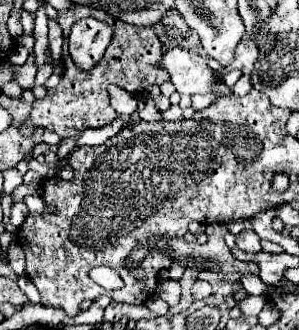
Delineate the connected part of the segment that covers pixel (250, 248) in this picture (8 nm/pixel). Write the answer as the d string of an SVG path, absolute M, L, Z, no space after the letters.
M243 231L237 235L237 247L245 253L259 253L261 251L261 239L255 231Z

